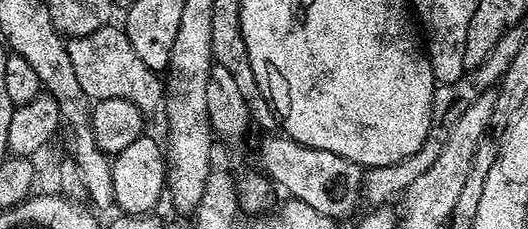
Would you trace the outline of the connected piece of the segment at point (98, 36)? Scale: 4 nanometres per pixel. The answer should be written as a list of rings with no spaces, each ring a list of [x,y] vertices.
[[[115,25],[103,26],[87,36],[70,38],[67,43],[69,57],[76,71],[77,83],[88,99],[104,101],[106,97],[125,97],[141,111],[151,109],[165,97],[165,85],[160,74],[145,67],[138,58],[126,32]]]

